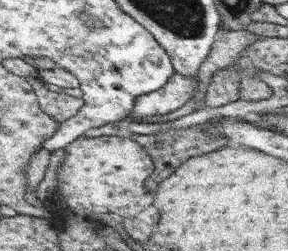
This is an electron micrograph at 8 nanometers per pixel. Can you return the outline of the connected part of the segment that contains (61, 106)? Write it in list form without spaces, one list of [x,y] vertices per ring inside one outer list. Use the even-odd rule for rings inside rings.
[[[27,76],[27,80],[33,85],[33,90],[37,93],[40,108],[53,116],[59,123],[77,116],[86,104],[83,98],[75,98],[69,94],[47,90],[45,83],[35,76]]]

